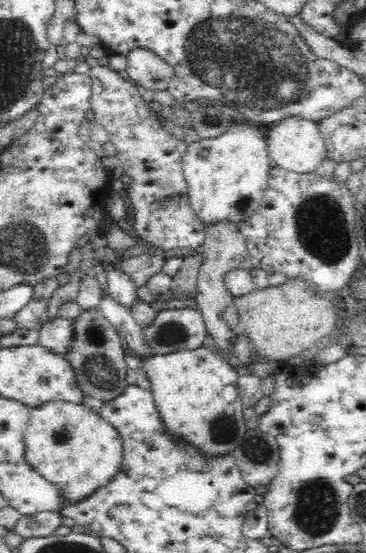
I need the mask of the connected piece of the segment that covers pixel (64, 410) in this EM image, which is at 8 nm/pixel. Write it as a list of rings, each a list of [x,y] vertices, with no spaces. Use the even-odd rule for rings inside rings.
[[[48,401],[30,412],[25,431],[25,458],[30,467],[61,489],[63,507],[76,505],[120,473],[123,443],[98,412],[82,403]]]

